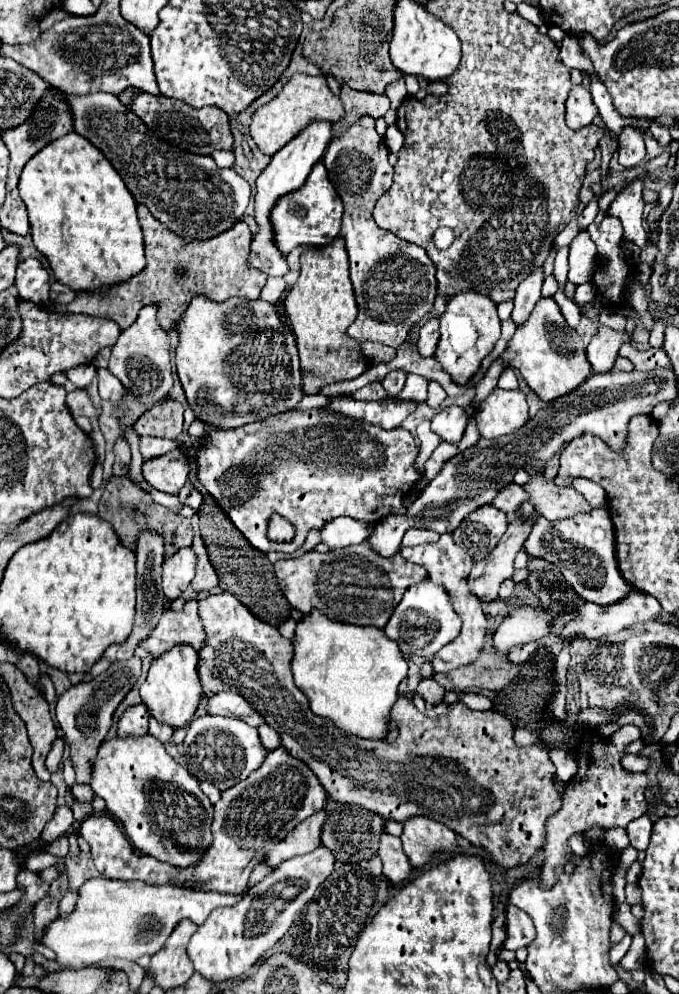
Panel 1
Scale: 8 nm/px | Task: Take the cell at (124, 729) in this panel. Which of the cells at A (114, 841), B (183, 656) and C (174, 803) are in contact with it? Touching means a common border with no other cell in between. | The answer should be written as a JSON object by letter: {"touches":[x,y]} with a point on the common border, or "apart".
{"A":"apart","B":{"touches":[146,708]},"C":{"touches":[132,735]}}

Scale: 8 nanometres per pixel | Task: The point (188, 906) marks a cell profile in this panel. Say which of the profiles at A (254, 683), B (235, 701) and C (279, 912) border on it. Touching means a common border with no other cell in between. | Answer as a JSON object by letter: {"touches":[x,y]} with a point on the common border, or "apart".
{"A":"apart","B":"apart","C":{"touches":[221,906]}}

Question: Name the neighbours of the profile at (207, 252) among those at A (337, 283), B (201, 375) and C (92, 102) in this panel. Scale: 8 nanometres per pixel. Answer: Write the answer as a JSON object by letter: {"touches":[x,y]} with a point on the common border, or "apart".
{"A":"apart","B":{"touches":[213,300]},"C":{"touches":[178,234]}}

